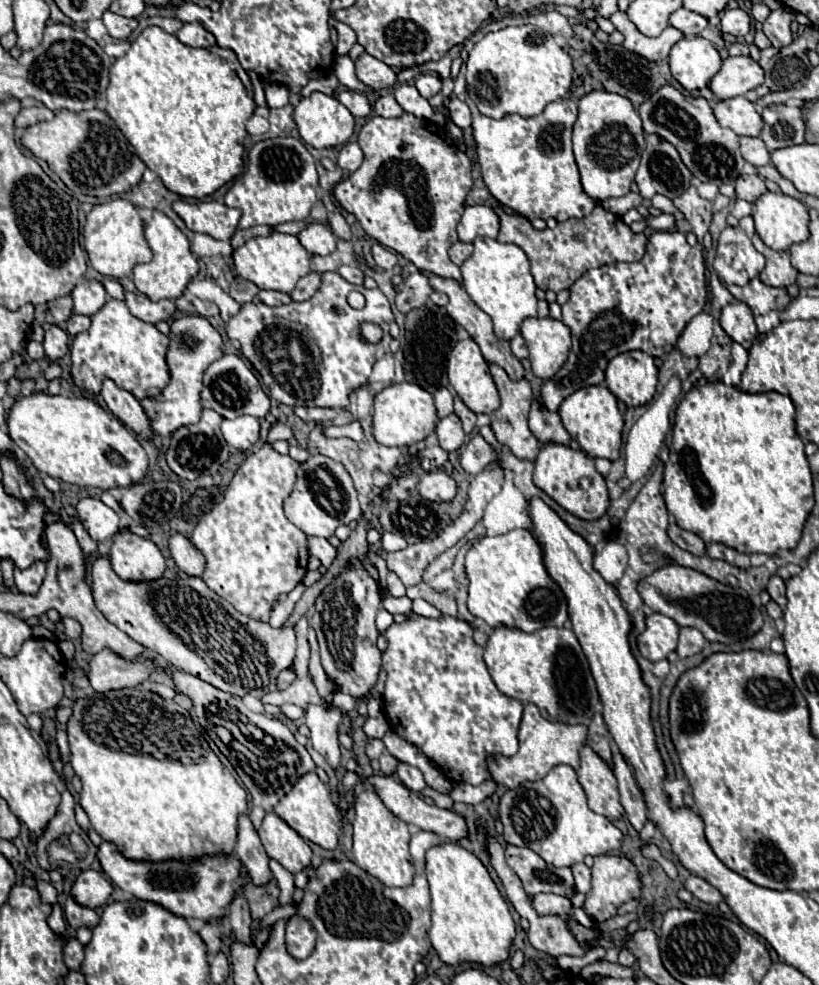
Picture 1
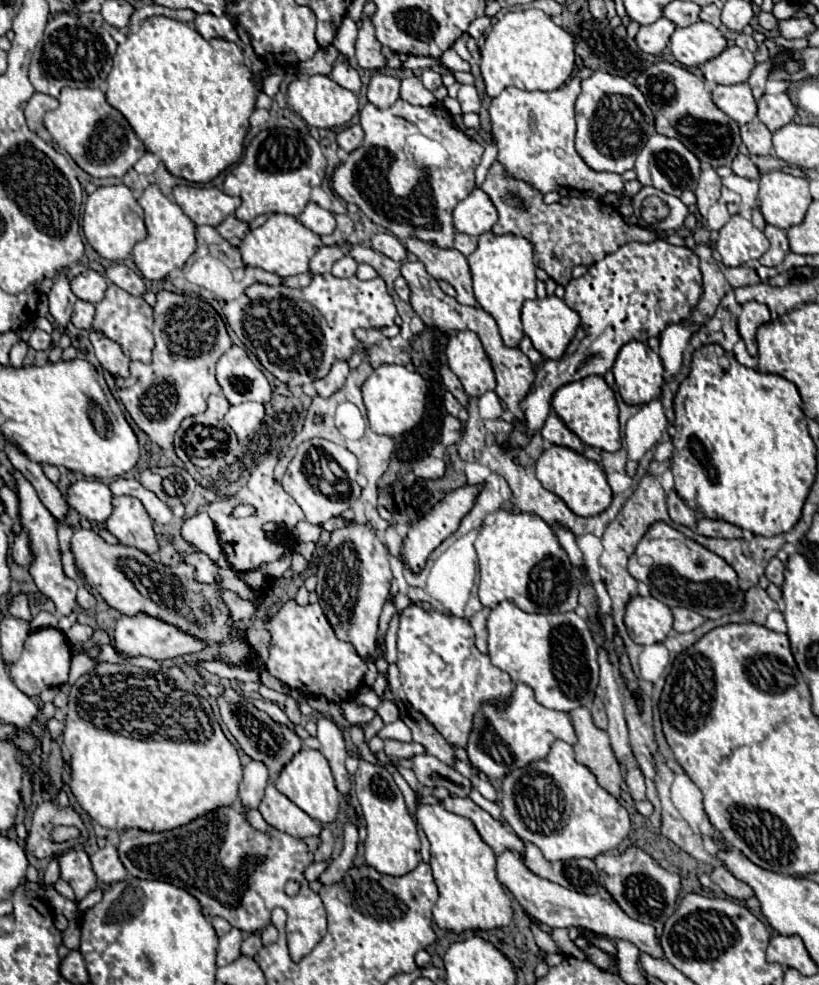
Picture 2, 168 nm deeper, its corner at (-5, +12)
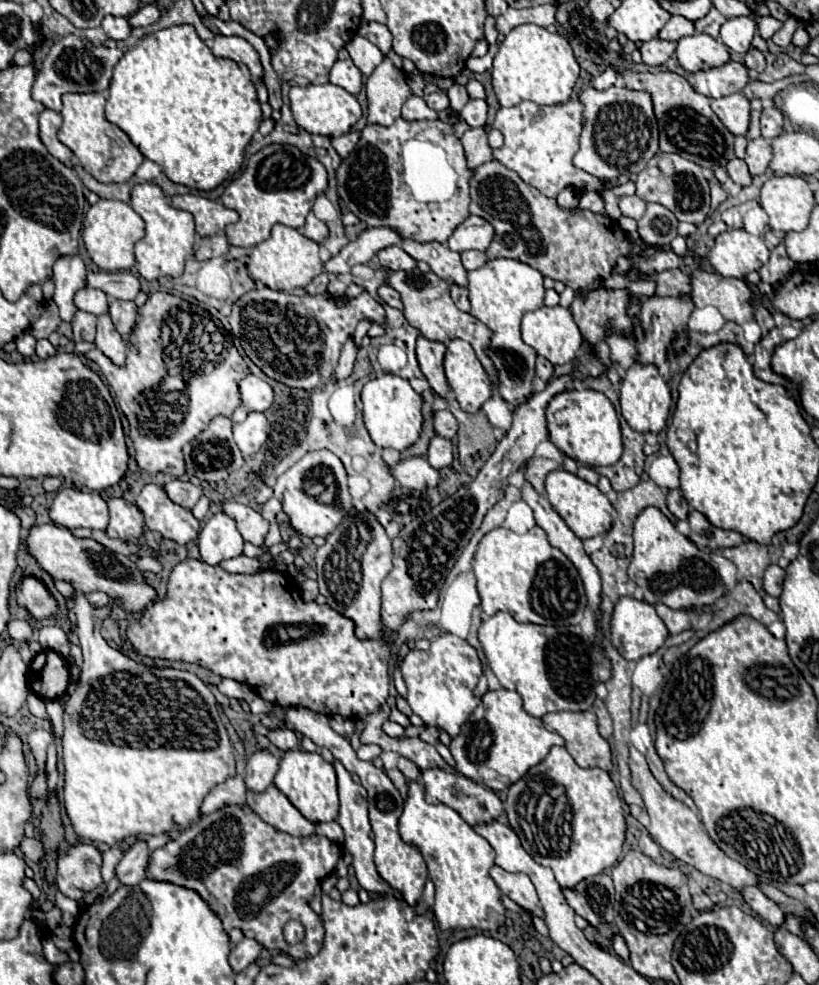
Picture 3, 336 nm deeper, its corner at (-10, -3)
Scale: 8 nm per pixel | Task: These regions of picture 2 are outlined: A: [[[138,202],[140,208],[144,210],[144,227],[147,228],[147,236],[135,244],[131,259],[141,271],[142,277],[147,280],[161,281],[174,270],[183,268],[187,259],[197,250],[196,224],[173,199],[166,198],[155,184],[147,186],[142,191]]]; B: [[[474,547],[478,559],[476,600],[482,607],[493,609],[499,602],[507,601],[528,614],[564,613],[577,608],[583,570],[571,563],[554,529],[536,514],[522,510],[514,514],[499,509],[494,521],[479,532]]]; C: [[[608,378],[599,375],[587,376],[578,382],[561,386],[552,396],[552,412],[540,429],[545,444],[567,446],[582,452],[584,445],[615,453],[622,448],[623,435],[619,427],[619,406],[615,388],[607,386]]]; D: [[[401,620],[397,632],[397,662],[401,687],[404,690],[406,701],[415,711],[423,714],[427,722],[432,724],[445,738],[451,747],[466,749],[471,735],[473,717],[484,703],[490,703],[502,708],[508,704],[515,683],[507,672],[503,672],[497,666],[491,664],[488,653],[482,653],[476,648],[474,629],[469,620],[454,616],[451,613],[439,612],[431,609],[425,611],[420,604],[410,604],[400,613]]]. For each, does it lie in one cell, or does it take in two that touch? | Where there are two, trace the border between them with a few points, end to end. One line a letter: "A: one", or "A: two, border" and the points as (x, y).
A: one
B: one
C: two, border (552, 410), (568, 427), (584, 444)
D: one

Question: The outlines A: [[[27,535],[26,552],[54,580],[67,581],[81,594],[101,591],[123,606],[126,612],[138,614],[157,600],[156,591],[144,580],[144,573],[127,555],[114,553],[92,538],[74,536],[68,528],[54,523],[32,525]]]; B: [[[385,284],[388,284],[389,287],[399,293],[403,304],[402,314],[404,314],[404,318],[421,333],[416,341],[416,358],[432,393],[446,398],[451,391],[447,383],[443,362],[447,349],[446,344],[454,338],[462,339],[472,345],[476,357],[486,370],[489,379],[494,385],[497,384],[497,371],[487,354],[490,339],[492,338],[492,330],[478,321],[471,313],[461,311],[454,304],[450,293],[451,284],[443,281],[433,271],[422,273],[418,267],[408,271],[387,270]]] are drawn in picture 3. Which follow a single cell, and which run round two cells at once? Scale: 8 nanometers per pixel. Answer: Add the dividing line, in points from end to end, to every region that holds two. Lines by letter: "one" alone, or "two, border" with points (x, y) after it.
A: one
B: two, border (420, 334), (430, 340), (439, 340), (445, 344)

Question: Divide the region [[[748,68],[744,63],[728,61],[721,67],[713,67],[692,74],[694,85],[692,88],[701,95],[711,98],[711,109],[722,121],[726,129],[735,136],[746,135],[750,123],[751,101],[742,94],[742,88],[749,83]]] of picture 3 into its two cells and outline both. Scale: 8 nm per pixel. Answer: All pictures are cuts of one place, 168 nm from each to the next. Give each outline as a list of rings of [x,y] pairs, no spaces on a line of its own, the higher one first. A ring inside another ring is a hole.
[[[731,60],[721,67],[696,71],[692,74],[694,77],[692,88],[709,98],[742,92],[742,88],[749,83],[748,70],[744,63]]]
[[[742,92],[711,98],[711,109],[735,136],[746,135],[750,123],[751,101]]]

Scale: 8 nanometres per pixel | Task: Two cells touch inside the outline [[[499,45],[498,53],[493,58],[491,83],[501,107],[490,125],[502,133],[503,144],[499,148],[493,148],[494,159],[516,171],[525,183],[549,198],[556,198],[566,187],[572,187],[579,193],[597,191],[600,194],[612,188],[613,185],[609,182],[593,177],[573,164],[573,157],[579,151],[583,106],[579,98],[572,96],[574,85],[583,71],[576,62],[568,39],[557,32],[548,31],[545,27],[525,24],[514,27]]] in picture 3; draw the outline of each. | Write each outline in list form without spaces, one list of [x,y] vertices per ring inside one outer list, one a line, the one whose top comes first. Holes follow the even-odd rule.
[[[525,24],[514,27],[499,45],[493,58],[491,83],[502,107],[514,107],[522,101],[559,105],[567,103],[573,96],[574,85],[583,71],[564,36],[545,27]]]
[[[571,97],[567,103],[559,105],[544,106],[532,101],[522,101],[514,107],[501,106],[490,125],[493,129],[498,129],[503,136],[503,144],[499,148],[493,148],[494,159],[500,161],[508,169],[516,171],[516,174],[520,175],[525,183],[535,187],[542,195],[556,198],[566,187],[572,187],[579,193],[597,191],[601,194],[602,191],[613,187],[609,182],[574,167],[573,157],[579,151],[579,137],[583,126],[583,106],[579,98]]]

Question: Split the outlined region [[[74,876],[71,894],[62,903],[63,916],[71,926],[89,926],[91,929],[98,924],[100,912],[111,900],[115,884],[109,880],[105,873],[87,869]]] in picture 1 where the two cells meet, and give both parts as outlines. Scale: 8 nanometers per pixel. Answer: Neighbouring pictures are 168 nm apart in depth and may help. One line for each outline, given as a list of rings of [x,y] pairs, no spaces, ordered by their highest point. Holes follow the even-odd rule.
[[[87,869],[74,876],[71,896],[78,904],[100,910],[111,900],[115,884],[109,880],[105,873]]]
[[[71,894],[66,897],[62,906],[63,916],[71,928],[78,929],[79,926],[89,926],[93,929],[94,925],[98,924],[100,912],[78,904]]]

